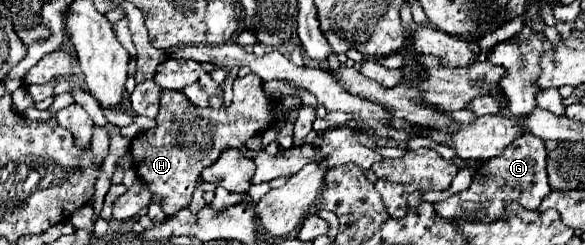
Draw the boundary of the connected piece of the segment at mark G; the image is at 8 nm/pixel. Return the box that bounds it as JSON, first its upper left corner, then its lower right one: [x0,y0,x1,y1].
[452,138,550,218]

